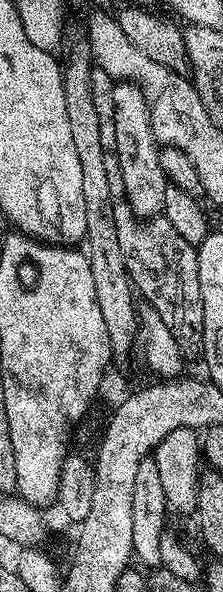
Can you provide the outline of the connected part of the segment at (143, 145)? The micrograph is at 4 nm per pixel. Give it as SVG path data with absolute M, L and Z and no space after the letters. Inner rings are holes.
M116 81L111 93L111 99L115 109L115 131L117 132L117 148L114 153L119 157L119 174L123 177L122 197L130 204L135 217L144 220L160 217L165 208L165 192L169 183L165 172L161 172L161 160L159 159L161 146L155 140L153 124L149 116L149 104L145 100L141 88L133 82Z

